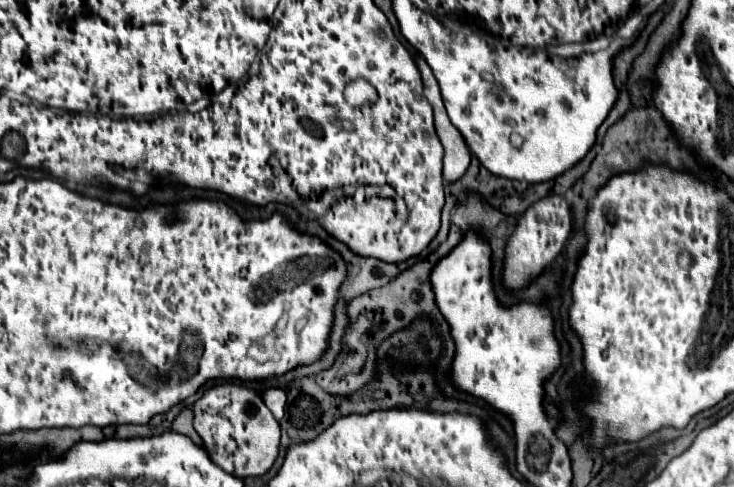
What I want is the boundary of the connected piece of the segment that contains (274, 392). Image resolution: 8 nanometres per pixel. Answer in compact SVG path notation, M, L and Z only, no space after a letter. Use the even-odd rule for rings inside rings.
M270 387L262 391L262 399L266 403L266 407L272 411L272 415L276 419L284 417L284 405L286 405L286 391L280 387Z

